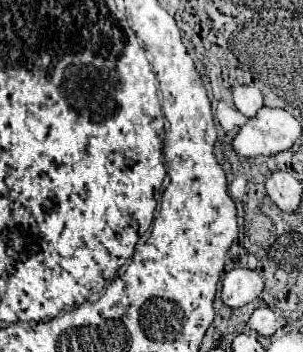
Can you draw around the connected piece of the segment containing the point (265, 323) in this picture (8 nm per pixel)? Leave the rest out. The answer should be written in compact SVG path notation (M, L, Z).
M260 307L260 309L256 309L252 313L248 325L258 335L274 335L274 331L276 331L276 315L268 307Z

